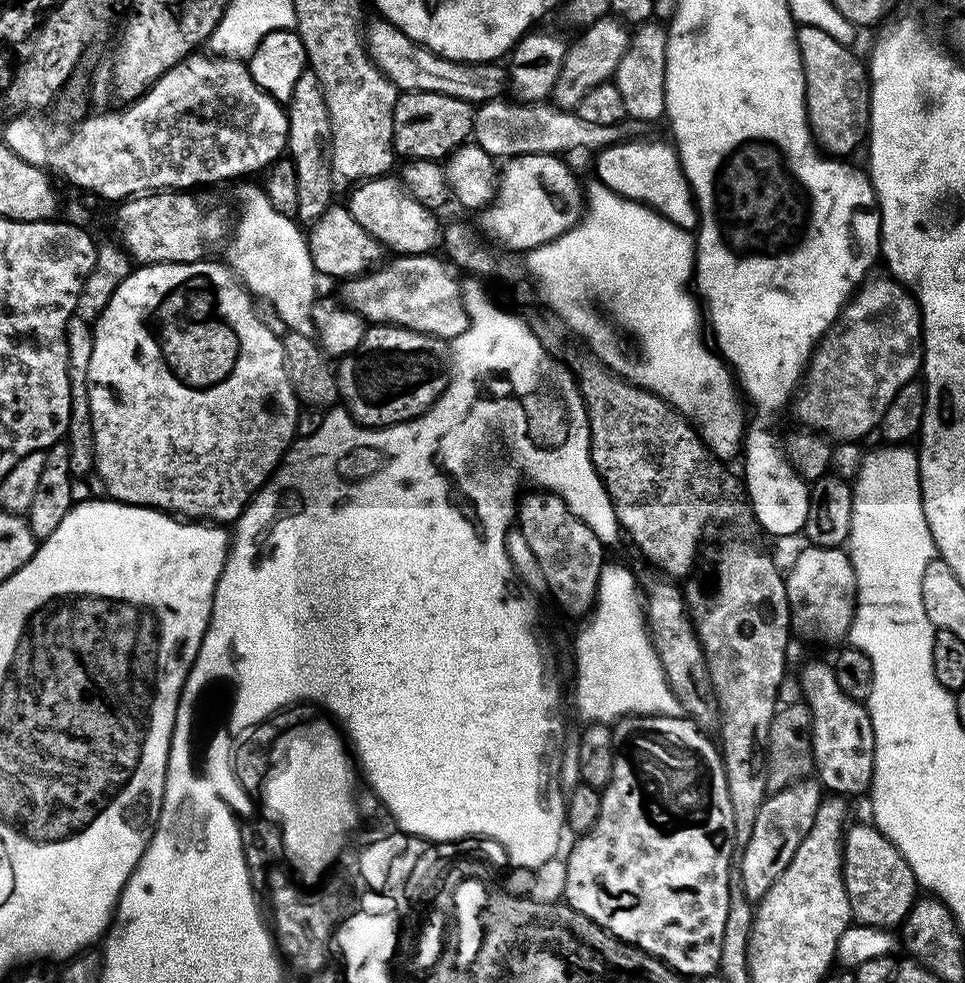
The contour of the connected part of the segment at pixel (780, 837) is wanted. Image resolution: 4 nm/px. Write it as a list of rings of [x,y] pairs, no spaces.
[[[815,779],[812,780],[795,780],[762,802],[758,818],[754,818],[750,838],[742,845],[741,852],[744,853],[738,856],[738,876],[740,872],[740,884],[744,887],[741,889],[749,901],[760,901],[770,886],[778,882],[782,870],[790,866],[790,858],[794,858],[798,846],[802,846],[802,838],[806,838],[810,826],[814,826],[814,814],[822,799],[822,788]]]

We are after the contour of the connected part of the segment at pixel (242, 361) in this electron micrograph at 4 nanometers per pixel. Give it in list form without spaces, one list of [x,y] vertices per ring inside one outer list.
[[[201,258],[189,264],[145,264],[136,266],[128,273],[128,277],[120,283],[118,290],[110,298],[106,310],[100,315],[96,323],[96,337],[94,338],[94,354],[90,354],[90,374],[88,375],[88,389],[90,390],[90,414],[94,422],[94,442],[96,443],[95,475],[100,475],[104,488],[109,497],[119,500],[122,504],[136,504],[140,508],[155,508],[158,512],[166,512],[177,518],[187,518],[192,522],[211,522],[216,526],[228,526],[236,521],[244,513],[244,507],[252,501],[253,496],[259,492],[260,487],[272,477],[276,467],[283,460],[285,452],[291,449],[296,436],[296,418],[298,415],[298,401],[296,392],[292,389],[292,383],[288,377],[288,366],[284,363],[284,346],[281,337],[275,336],[270,330],[267,319],[256,313],[257,301],[253,299],[247,288],[240,283],[227,263],[215,264],[209,258]]]

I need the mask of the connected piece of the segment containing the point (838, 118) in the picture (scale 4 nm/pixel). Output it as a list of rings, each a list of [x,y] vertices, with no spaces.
[[[801,24],[796,30],[796,45],[804,71],[804,105],[812,139],[827,155],[847,157],[865,143],[868,134],[868,81],[866,68],[843,39]]]

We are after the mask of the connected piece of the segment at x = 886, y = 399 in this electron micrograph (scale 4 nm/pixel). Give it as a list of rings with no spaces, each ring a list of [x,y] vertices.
[[[881,270],[875,274],[869,274],[864,277],[860,287],[852,294],[851,300],[840,309],[840,316],[829,326],[828,331],[820,337],[820,343],[812,350],[812,355],[808,357],[808,362],[804,370],[803,376],[800,378],[799,384],[796,385],[796,391],[790,401],[790,412],[793,412],[804,426],[811,426],[815,431],[824,433],[829,438],[841,440],[859,441],[860,436],[864,436],[867,432],[875,433],[880,426],[880,419],[885,410],[890,406],[890,402],[894,398],[894,394],[898,394],[898,390],[902,390],[904,384],[909,383],[913,379],[912,376],[921,371],[922,368],[922,333],[920,331],[920,305],[916,303],[916,297],[901,281],[887,271]]]

